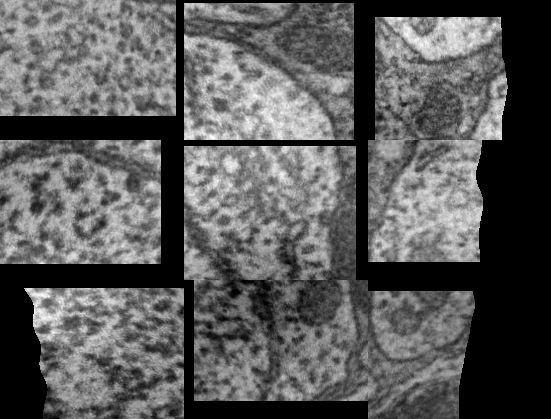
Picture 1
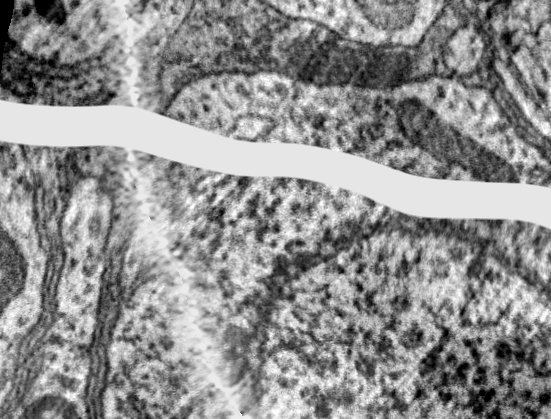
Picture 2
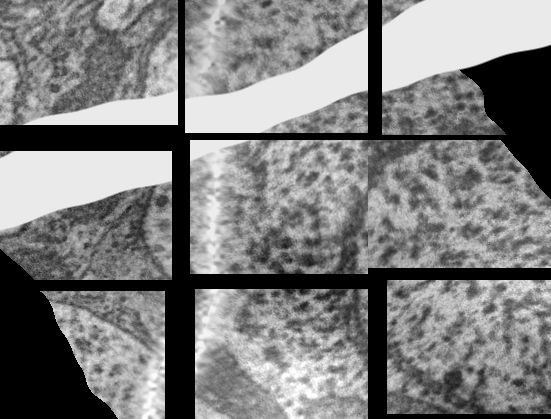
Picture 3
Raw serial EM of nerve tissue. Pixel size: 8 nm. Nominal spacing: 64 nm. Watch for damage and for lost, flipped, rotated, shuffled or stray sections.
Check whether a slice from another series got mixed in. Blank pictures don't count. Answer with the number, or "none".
none

